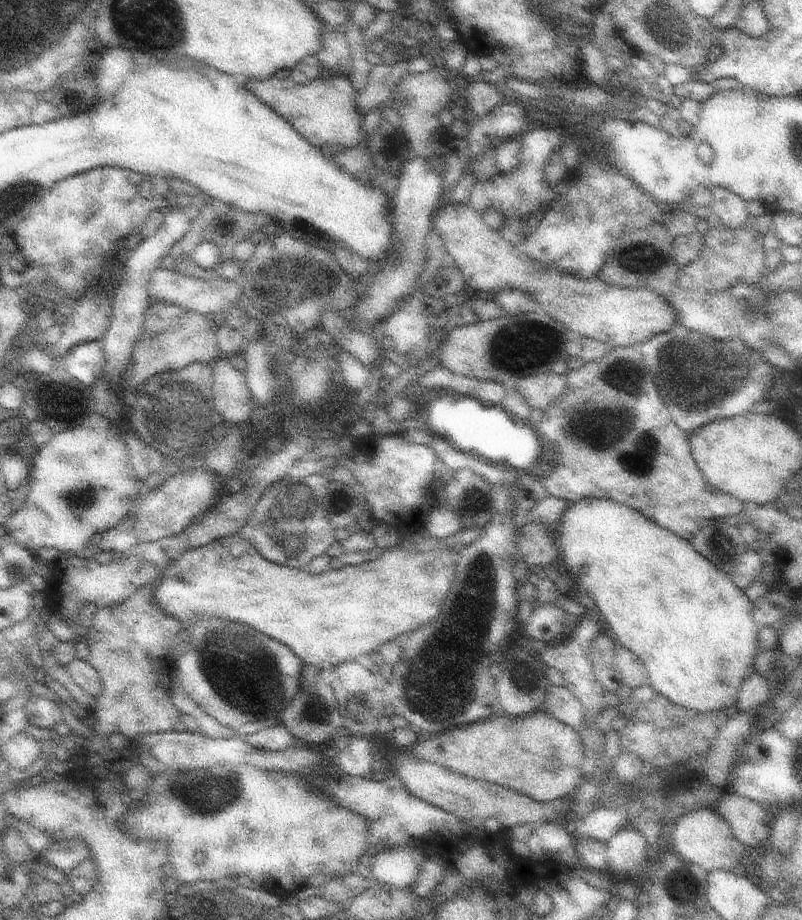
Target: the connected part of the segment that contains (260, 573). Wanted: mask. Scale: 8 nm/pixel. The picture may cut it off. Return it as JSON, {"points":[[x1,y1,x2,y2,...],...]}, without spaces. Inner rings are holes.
{"points":[[239,532,229,536,229,538,221,538,219,542,211,542,209,546,203,546,203,548,197,548,197,550,189,550,185,552,175,564,171,564,167,570,161,572,161,578,163,578,163,584,159,580,159,584,153,588,153,602,155,606,159,606,159,610,163,610,163,614,169,614,173,618,179,620,179,624,183,626,185,630,185,624,187,622,193,622,197,616,201,618,207,618,207,616,217,616,221,620,227,620,227,622,237,622,237,624,245,624,273,640,279,640,281,644,285,644,295,656,299,656,305,664,313,664,317,668,317,672,321,670,335,670,339,664,345,664,345,662,355,662,355,660,373,660,375,658,375,650,381,648,381,644,385,642,393,642,393,638,401,636,401,634,413,634,417,628,421,628,423,624,427,624,429,620,433,620,441,608,441,604,445,602,449,590,451,590,451,584,453,584,453,576,455,576,455,570,457,570,457,564,455,564,455,558,457,558,457,550,451,552,447,548,439,548,439,550,433,550,433,552,427,552,427,554,419,554,419,552,405,552,397,546,393,548,385,548,381,550,383,554,371,562,365,562,365,564,359,564,359,566,343,566,339,570,329,570,329,572,323,572,323,574,309,574,309,572,303,572,303,570,297,570,297,568,289,568,289,566,279,566,275,562,269,562,265,560,257,548,253,546,253,542,249,542,247,538,243,538]]}

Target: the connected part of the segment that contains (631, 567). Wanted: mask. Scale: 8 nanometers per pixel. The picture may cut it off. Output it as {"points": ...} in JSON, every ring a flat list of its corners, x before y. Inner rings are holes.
{"points":[[581,498,559,520,557,540,561,550,561,566,567,576,591,596,601,616,611,626,615,644,631,650,647,670,651,686,669,702,695,710,699,714,725,714,739,700,739,686,755,672,755,656,761,652,757,624,753,620,753,602,737,588,733,578,703,558,687,540,667,528,655,526,635,508,627,508,615,500]]}

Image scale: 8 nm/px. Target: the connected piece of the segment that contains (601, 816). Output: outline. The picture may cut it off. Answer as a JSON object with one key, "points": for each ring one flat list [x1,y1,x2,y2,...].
{"points":[[601,806,599,810,591,812,589,816,585,816,583,820,579,820,571,832,573,842,577,840,593,840,593,842,609,842,611,836,615,836,623,826,625,826,625,816,627,810,625,808,617,808,617,810,609,810,605,806]]}

